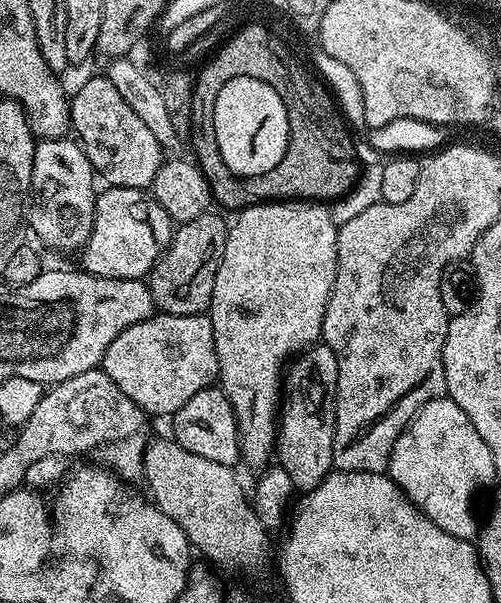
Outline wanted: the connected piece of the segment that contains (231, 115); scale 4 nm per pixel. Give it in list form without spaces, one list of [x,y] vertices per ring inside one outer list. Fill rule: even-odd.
[[[241,76],[232,78],[220,86],[220,94],[216,94],[214,103],[214,125],[216,126],[216,146],[220,150],[220,158],[238,176],[259,176],[271,172],[284,158],[290,141],[292,127],[292,112],[286,109],[282,96],[275,85],[268,80]]]

